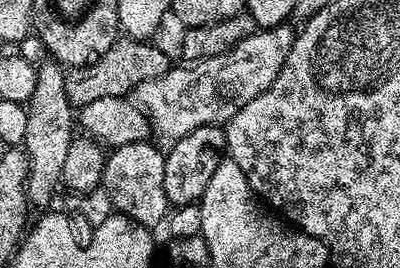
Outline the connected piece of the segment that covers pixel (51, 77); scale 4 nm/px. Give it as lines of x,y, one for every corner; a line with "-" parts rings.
46,61
36,68
37,80
31,102
27,107
27,137
23,150
29,156
29,176
25,196
34,208
48,208
53,194
59,190
61,170
75,138
75,108
67,97
67,75
56,62

